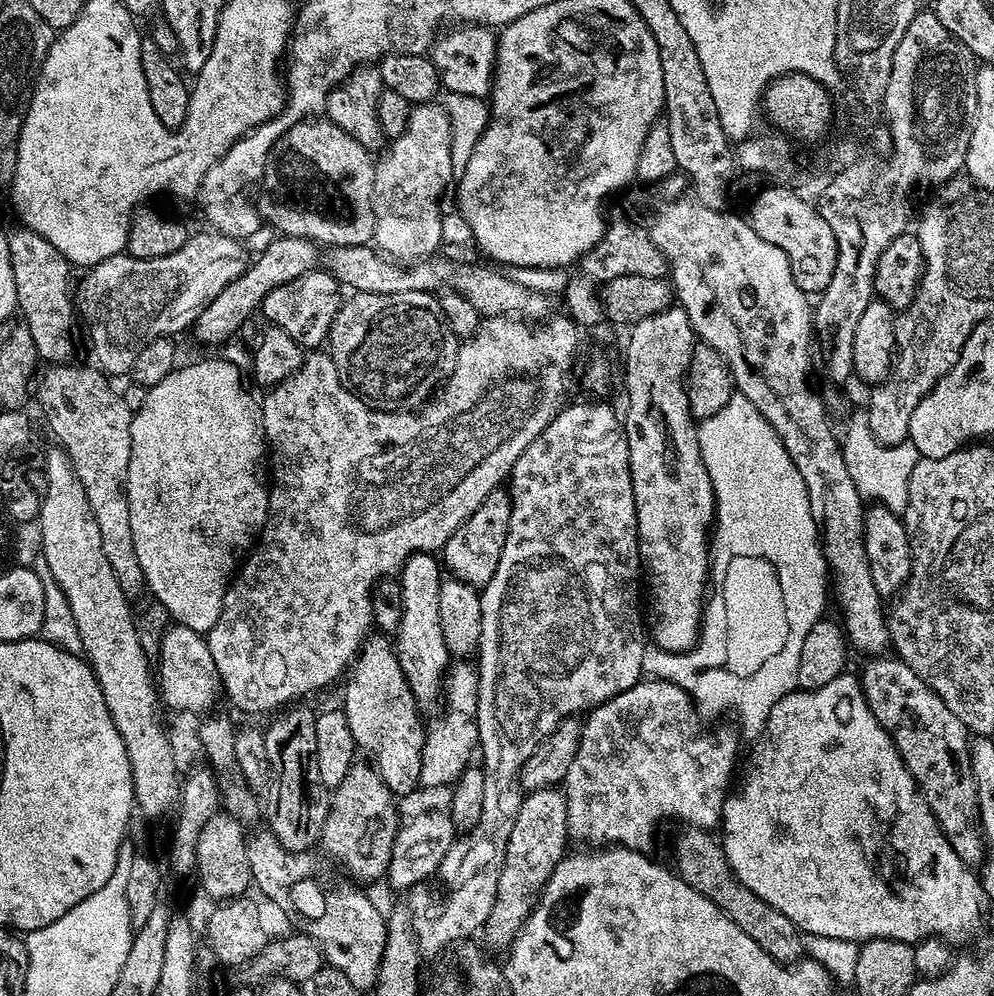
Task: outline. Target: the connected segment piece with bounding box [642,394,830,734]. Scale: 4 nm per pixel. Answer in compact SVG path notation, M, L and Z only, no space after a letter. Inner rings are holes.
M734 394L730 398L730 402L726 402L726 406L722 406L716 414L699 421L698 435L700 437L700 457L710 474L710 482L716 499L714 531L710 536L710 556L715 563L717 560L724 567L724 573L721 574L717 584L715 581L711 585L703 619L700 621L700 639L696 641L696 645L687 652L667 652L655 646L645 647L642 672L645 677L668 680L674 686L678 686L691 698L693 705L702 712L704 708L704 712L708 716L720 716L729 708L730 711L736 712L737 718L741 720L741 726L746 731L756 734L767 722L768 710L774 706L774 702L778 702L778 698L793 691L802 642L806 638L810 626L814 626L817 620L825 615L824 602L830 598L830 569L827 560L824 559L824 550L818 539L816 523L810 514L810 502L806 498L806 486L802 482L802 474L794 466L790 454L786 454L786 450L780 439L776 437L776 432L770 426L770 422L766 422L766 418L762 418L762 414L758 414L756 407L745 396ZM736 676L756 676L756 680L760 680L760 684L740 684L740 680L736 680Z

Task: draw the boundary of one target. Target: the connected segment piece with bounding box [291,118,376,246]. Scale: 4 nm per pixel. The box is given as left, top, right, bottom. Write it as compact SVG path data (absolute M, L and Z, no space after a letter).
M305 118L291 125L292 144L296 144L296 148L304 156L312 157L316 163L320 163L322 169L332 176L332 180L336 180L336 184L340 184L340 188L348 192L348 200L352 200L352 224L340 222L340 232L332 232L332 244L348 236L348 240L356 240L361 246L367 245L376 221L372 213L372 187L376 173L373 153L367 152L358 142L354 142L354 138L350 138L350 134L346 134L346 130L342 130L332 120L316 119L320 118Z

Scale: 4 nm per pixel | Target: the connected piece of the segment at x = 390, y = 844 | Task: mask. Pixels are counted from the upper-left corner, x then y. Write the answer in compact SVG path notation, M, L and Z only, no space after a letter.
M353 763L352 769L342 778L342 782L331 793L326 822L322 826L319 847L324 848L324 852L336 864L341 864L345 868L347 875L353 881L376 880L385 875L388 863L391 860L391 850L394 848L394 840L397 834L398 821L396 822L396 808L394 797L390 789L384 785L380 773L376 771L371 763Z

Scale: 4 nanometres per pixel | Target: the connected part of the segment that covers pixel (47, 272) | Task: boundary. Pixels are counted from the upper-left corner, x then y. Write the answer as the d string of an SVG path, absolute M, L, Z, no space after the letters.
M23 226L7 229L8 252L12 255L12 273L16 287L16 303L19 311L24 311L23 323L30 330L30 338L34 338L34 346L38 350L40 360L49 365L69 363L72 356L72 308L74 312L74 296L68 293L68 259L42 234L34 234L34 230Z

